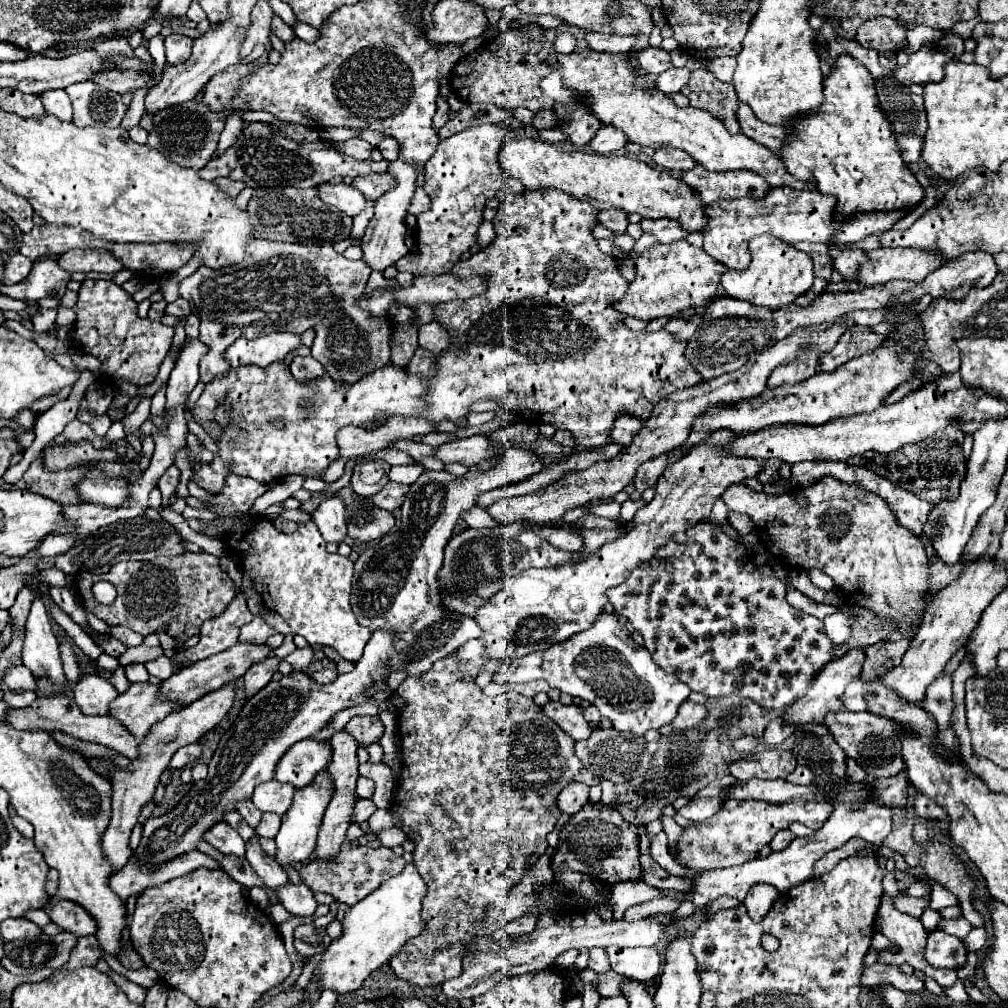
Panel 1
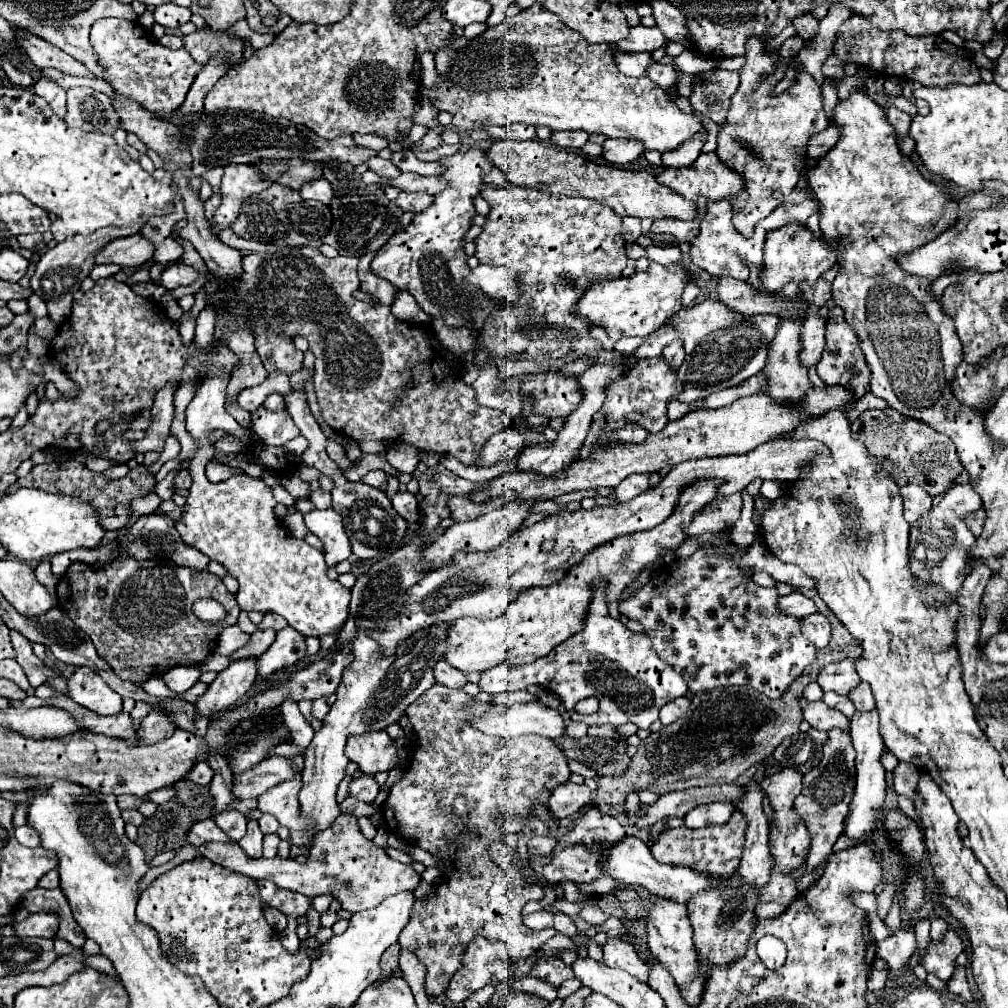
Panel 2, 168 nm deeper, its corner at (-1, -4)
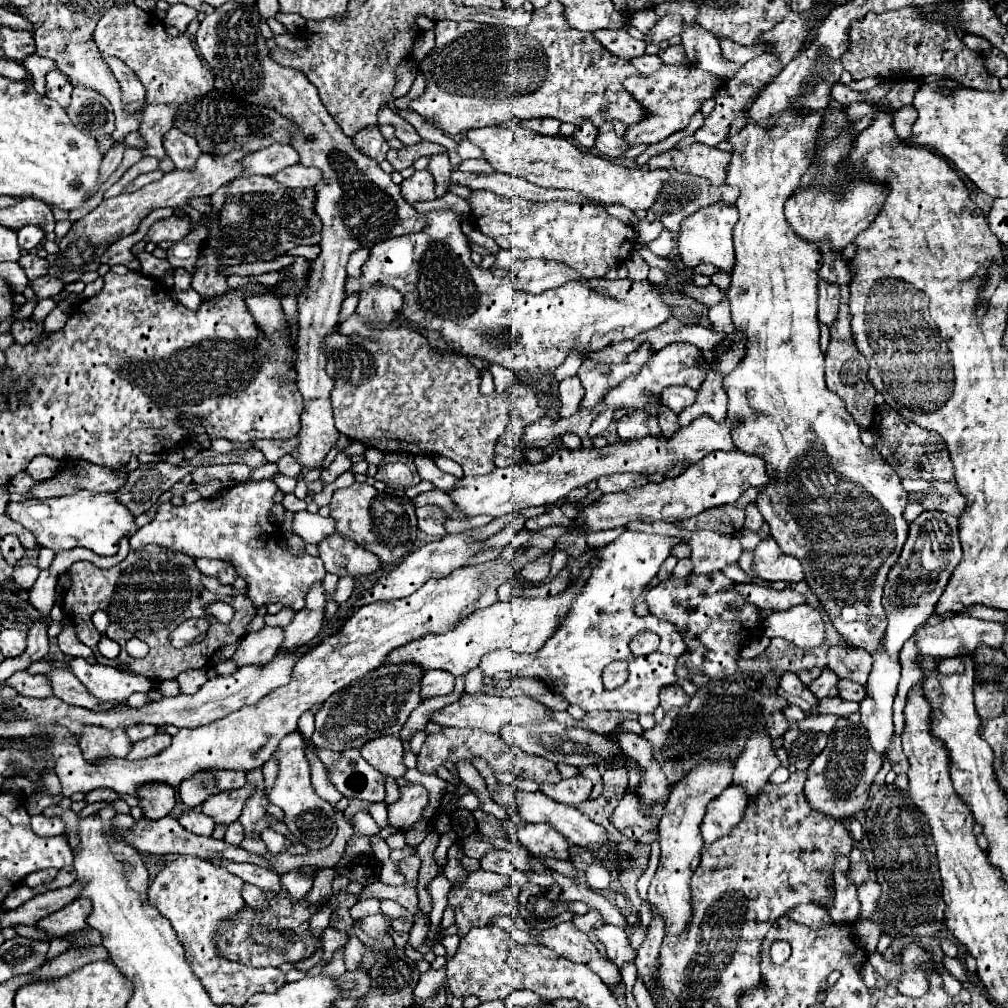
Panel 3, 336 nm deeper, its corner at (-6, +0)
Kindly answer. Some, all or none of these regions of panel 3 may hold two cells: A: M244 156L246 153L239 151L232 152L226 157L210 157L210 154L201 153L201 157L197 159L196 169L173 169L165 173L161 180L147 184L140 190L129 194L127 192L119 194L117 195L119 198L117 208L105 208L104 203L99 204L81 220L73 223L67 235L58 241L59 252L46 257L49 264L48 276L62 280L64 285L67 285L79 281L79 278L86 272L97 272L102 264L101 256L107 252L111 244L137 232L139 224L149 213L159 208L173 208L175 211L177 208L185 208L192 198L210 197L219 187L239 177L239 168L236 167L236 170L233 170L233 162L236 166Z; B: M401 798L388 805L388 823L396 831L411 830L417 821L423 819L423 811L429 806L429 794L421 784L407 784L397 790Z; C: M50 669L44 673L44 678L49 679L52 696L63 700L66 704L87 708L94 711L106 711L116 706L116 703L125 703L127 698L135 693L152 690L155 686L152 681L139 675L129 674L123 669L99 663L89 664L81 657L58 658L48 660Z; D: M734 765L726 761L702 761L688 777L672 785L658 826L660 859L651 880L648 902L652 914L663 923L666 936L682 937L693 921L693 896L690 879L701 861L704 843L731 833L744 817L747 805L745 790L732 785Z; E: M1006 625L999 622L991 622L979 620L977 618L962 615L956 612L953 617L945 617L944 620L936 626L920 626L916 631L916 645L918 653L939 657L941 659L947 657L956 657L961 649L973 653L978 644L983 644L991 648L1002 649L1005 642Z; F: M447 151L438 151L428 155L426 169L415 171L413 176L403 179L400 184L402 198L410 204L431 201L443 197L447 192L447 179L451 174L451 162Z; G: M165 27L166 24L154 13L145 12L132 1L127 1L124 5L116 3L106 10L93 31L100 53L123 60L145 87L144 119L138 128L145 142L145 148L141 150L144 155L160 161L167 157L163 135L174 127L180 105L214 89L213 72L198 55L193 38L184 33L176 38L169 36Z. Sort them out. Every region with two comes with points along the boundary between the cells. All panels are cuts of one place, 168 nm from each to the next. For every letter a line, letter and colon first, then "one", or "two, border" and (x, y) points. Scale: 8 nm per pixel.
A: one
B: one
C: two, border (69, 658), (67, 666), (98, 702), (116, 702)
D: two, border (731, 785), (729, 784), (725, 787), (705, 808), (704, 816), (699, 825), (704, 842)
E: one
F: two, border (425, 169), (432, 175), (435, 193), (438, 196)
G: two, border (145, 104), (173, 102), (179, 105)

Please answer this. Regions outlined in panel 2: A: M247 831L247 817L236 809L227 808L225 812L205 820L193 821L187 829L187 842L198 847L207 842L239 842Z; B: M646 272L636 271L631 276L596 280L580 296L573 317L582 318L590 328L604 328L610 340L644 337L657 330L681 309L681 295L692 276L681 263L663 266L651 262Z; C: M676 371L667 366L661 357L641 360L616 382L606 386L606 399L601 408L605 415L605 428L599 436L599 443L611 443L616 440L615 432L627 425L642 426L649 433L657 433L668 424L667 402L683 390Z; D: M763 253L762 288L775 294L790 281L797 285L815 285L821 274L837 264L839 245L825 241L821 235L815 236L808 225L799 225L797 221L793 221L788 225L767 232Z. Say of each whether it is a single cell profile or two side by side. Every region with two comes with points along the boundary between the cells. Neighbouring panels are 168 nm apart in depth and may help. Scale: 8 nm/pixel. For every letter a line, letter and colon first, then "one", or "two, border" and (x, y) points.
A: two, border (213, 817), (212, 819), (215, 824), (231, 840)
B: one
C: one
D: one

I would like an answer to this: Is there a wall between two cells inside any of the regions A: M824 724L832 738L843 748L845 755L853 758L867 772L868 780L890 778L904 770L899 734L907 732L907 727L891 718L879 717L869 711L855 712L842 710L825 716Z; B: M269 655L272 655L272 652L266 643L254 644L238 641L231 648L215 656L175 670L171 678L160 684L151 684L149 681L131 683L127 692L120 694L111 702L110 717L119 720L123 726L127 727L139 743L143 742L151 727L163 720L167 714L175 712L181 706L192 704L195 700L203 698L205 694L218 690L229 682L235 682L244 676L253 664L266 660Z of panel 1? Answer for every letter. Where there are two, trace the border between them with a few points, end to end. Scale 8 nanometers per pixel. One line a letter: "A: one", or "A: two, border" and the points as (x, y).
A: one
B: two, border (162, 683), (162, 693), (175, 700), (180, 706)

